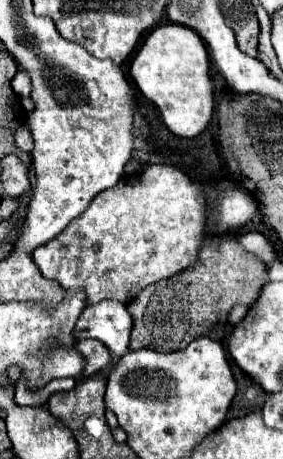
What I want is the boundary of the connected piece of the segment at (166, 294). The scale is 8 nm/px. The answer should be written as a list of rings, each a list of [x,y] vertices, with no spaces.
[[[237,239],[223,241],[221,245],[203,245],[195,265],[183,269],[171,279],[163,279],[145,287],[129,305],[133,317],[133,331],[129,349],[143,349],[153,345],[157,351],[171,353],[185,349],[197,337],[215,337],[215,329],[225,325],[225,315],[237,303],[251,305],[259,297],[267,281],[267,265],[245,251]]]

